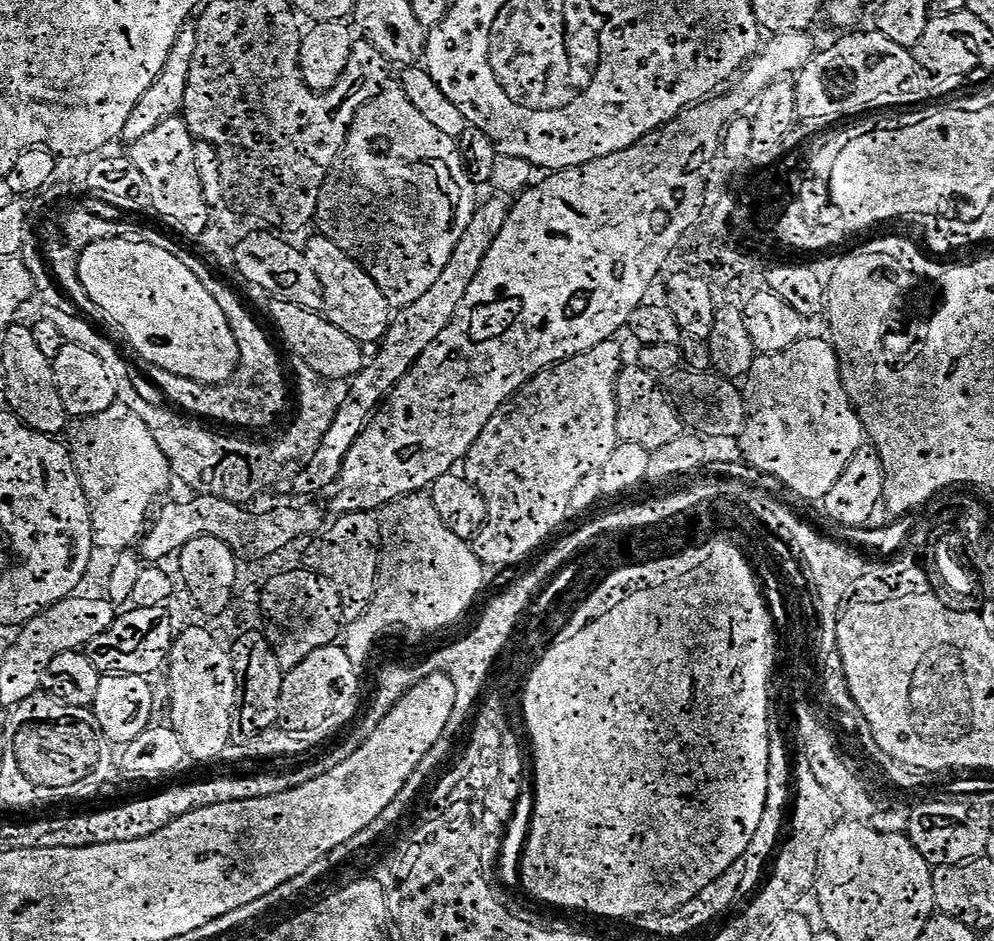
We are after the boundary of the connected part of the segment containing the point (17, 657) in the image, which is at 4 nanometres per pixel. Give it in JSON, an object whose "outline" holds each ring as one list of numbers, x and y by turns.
{"outline":[[73,594,58,601,19,629,12,644,12,701,21,704,41,687,44,671,58,654,83,649,91,640,98,638,116,620,118,609,107,598,95,600,92,596]]}

